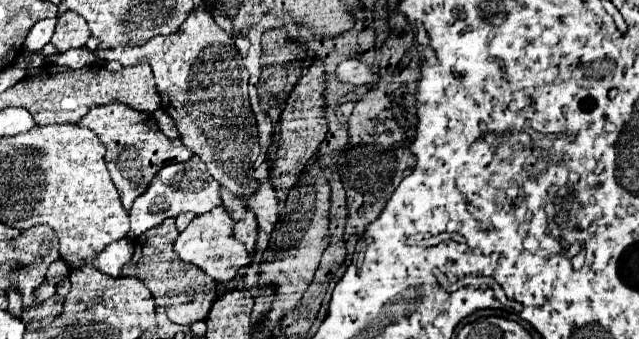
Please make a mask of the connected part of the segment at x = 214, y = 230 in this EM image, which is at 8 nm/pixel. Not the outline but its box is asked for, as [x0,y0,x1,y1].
[174,205,250,283]

